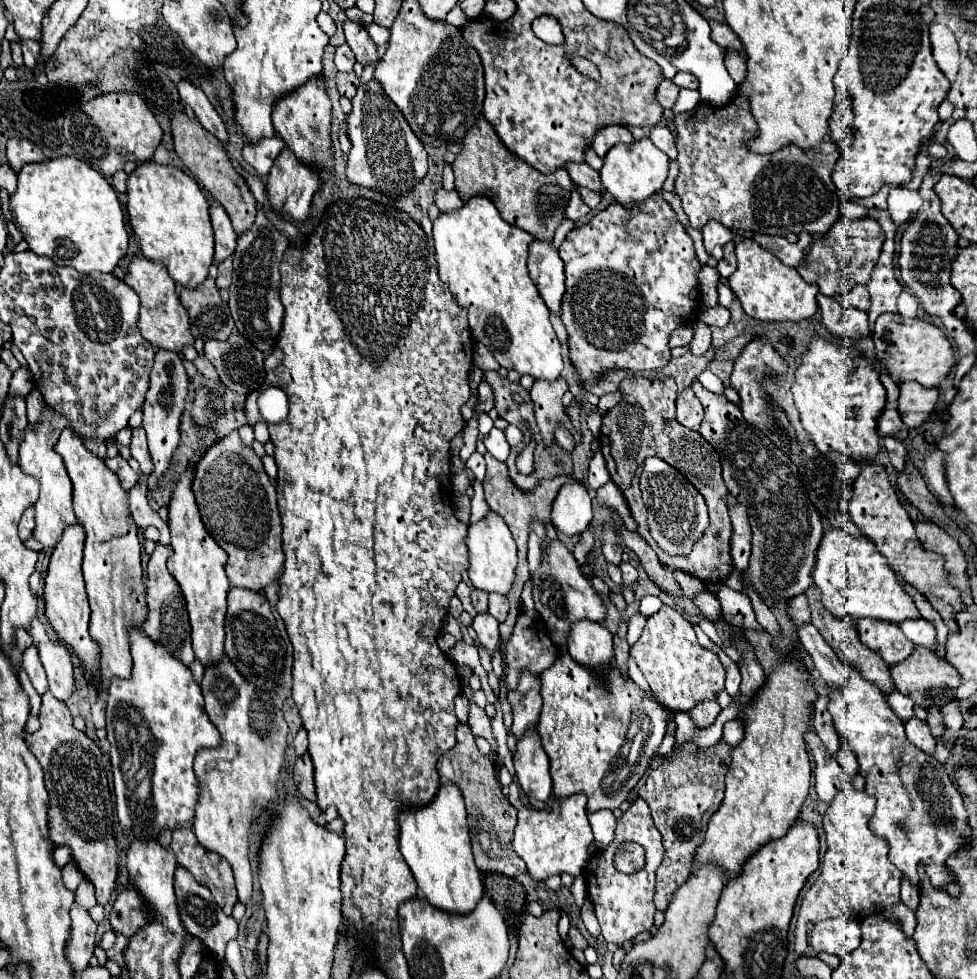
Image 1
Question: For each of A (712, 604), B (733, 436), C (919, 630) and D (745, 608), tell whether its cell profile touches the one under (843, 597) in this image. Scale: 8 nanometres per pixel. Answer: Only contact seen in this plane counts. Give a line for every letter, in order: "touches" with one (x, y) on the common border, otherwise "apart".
A: apart
B: touches (815, 557)
C: touches (909, 619)
D: apart

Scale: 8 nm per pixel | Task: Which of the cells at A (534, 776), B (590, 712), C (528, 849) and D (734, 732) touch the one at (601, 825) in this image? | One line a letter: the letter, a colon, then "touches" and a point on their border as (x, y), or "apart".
A: apart
B: touches (596, 810)
C: touches (590, 826)
D: apart

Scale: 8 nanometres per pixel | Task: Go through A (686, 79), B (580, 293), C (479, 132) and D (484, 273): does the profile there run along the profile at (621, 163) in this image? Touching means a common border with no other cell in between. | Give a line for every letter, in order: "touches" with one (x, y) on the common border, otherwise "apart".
A: apart
B: touches (635, 205)
C: apart
D: apart

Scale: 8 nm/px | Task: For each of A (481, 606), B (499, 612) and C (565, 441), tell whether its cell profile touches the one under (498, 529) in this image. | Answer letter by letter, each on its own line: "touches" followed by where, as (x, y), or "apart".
A: touches (481, 590)
B: touches (498, 593)
C: apart

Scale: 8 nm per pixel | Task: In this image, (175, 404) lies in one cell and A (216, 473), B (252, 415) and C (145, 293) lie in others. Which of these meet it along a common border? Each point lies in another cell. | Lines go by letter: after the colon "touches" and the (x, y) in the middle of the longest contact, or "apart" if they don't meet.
A: apart
B: apart
C: touches (168, 350)

